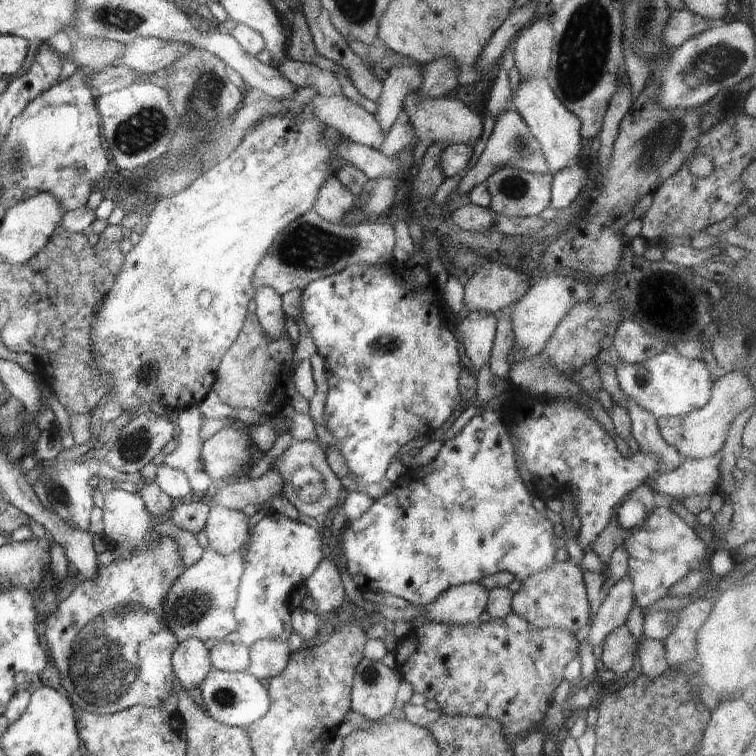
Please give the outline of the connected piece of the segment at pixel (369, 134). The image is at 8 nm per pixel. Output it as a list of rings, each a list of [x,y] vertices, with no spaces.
[[[317,95],[304,109],[311,109],[320,122],[338,130],[346,139],[374,150],[378,151],[386,138],[375,116],[344,95],[332,98]]]

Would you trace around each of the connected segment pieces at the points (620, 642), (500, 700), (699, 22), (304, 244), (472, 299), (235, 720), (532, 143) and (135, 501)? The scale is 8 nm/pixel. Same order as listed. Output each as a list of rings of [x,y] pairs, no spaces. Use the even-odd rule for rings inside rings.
[[[625,624],[611,630],[602,644],[601,661],[608,670],[617,677],[623,677],[634,666],[634,654],[637,650],[637,640],[628,631]]]
[[[512,612],[504,618],[482,623],[444,624],[426,622],[412,630],[396,647],[396,665],[401,679],[412,686],[414,692],[436,700],[441,710],[452,716],[488,716],[500,722],[502,734],[509,741],[522,737],[532,728],[540,726],[551,706],[552,694],[564,680],[568,662],[578,657],[578,640],[574,632],[564,628],[536,628],[528,620]]]
[[[684,6],[682,9],[670,14],[670,20],[668,20],[666,30],[664,30],[664,44],[667,44],[670,48],[680,48],[692,36],[698,36],[700,32],[711,29],[720,23],[721,21],[718,20],[702,18],[694,12],[690,12]]]
[[[314,209],[306,214],[298,216],[294,222],[290,222],[274,240],[274,244],[268,250],[268,254],[262,258],[254,272],[254,288],[259,286],[269,286],[274,288],[280,295],[290,292],[290,290],[304,290],[312,281],[342,272],[344,268],[351,264],[377,264],[388,262],[392,258],[392,250],[396,246],[396,236],[393,225],[362,222],[357,225],[330,224],[324,220]]]
[[[485,261],[483,266],[479,267],[463,286],[463,302],[470,311],[482,310],[482,312],[497,315],[506,309],[511,309],[530,290],[530,287],[526,274],[518,272],[517,268],[514,269],[494,261]]]
[[[212,668],[199,689],[204,709],[220,724],[245,729],[266,714],[270,699],[267,688],[257,678],[245,672],[220,671]]]
[[[513,107],[508,109],[508,112],[500,114],[494,121],[494,128],[490,138],[488,138],[486,148],[476,160],[476,164],[472,168],[468,168],[468,172],[459,183],[456,193],[462,196],[469,196],[470,192],[474,190],[474,186],[485,183],[491,174],[494,174],[496,170],[502,167],[517,168],[532,172],[532,174],[549,173],[548,162],[544,158],[540,142],[534,138],[530,128],[528,128],[528,124],[524,122],[524,119]]]
[[[112,489],[103,495],[103,533],[114,545],[126,542],[134,549],[158,542],[154,527],[159,519],[148,512],[139,492]]]

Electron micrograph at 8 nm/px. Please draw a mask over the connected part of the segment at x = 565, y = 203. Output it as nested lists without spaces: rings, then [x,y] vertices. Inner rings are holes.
[[[578,159],[554,173],[550,208],[568,208],[579,198],[583,188],[589,185],[587,179],[588,172],[580,166]]]

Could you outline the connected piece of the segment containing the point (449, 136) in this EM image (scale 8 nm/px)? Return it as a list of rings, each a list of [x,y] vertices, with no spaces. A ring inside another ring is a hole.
[[[418,91],[410,92],[404,96],[403,111],[414,126],[416,136],[418,136],[416,148],[413,150],[416,160],[420,160],[422,154],[432,144],[462,143],[474,145],[482,134],[483,122],[480,121],[479,115],[472,112],[465,103],[456,99],[422,98]]]

